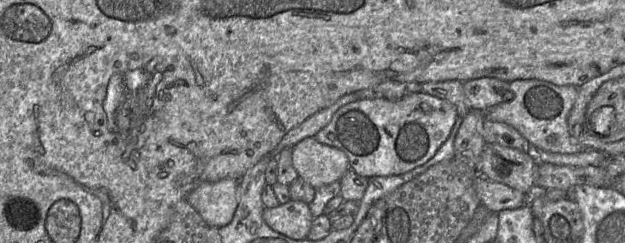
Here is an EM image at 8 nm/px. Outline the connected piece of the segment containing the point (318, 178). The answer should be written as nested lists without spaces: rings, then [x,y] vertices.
[[[307,137],[292,147],[292,164],[298,178],[315,189],[339,181],[350,169],[347,155],[340,149]]]

